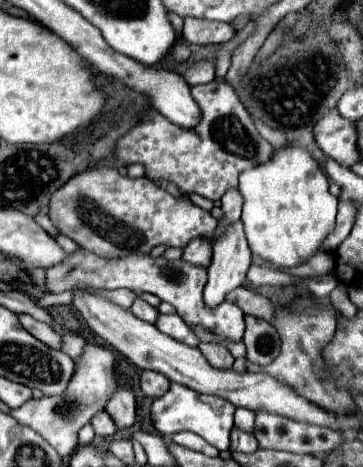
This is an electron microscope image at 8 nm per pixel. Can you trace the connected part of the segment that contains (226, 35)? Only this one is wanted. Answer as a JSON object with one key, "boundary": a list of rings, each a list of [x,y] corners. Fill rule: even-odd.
{"boundary":[[[185,18],[183,36],[191,44],[223,44],[233,38],[233,28],[227,22],[213,22],[203,18]]]}

